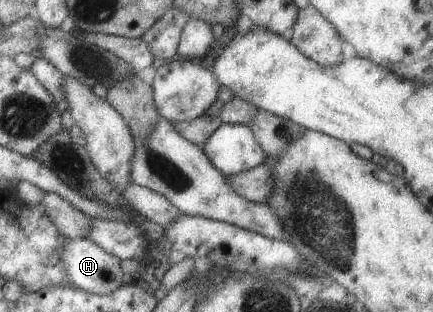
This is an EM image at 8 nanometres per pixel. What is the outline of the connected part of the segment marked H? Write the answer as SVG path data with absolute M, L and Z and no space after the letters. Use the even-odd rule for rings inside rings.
M66 239L66 244L60 248L60 262L64 264L64 270L72 285L90 294L105 295L112 294L118 286L122 286L128 278L124 276L120 268L120 259L108 254L94 242L85 239Z

